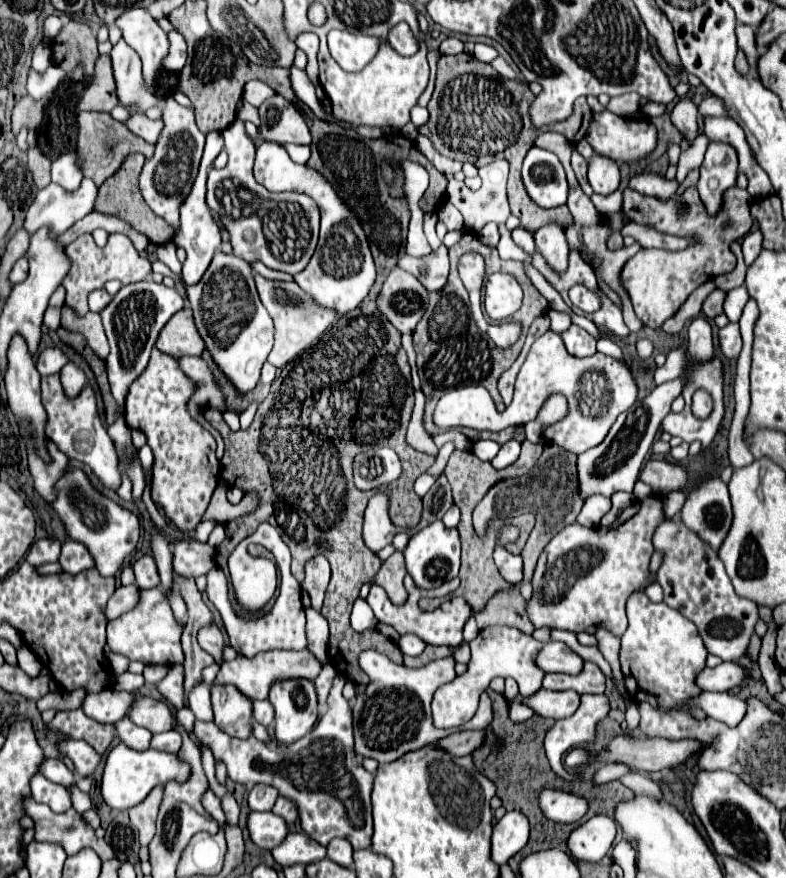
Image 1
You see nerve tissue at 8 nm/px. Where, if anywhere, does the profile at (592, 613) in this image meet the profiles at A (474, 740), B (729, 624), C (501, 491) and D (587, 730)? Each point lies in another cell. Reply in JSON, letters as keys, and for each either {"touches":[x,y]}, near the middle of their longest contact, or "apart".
{"A":"apart","B":{"touches":[653,533]},"C":{"touches":[545,546]},"D":"apart"}

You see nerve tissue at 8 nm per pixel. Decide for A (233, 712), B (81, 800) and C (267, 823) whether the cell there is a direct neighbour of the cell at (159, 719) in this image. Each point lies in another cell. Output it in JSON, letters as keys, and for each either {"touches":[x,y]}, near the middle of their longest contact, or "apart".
{"A":"apart","B":"apart","C":"apart"}

